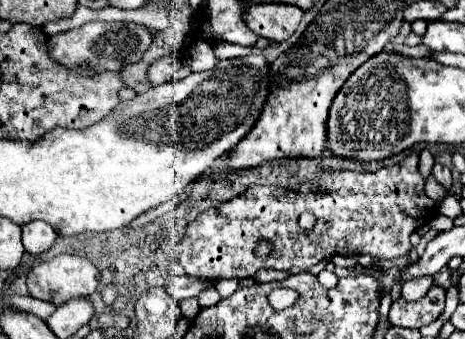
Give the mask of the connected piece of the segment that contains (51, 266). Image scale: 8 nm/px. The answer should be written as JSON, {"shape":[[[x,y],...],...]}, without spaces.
{"shape":[[[59,255],[51,261],[35,265],[27,275],[27,287],[29,287],[29,293],[37,299],[51,301],[55,305],[63,305],[69,299],[89,297],[91,293],[95,293],[99,279],[101,279],[101,273],[89,259],[77,257],[77,255]]]}

